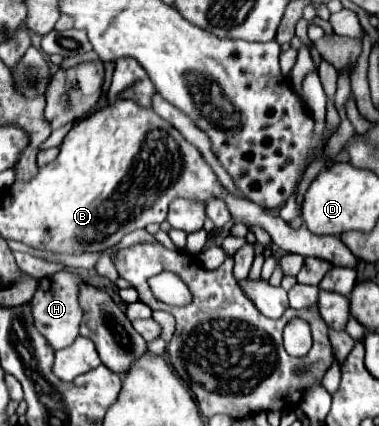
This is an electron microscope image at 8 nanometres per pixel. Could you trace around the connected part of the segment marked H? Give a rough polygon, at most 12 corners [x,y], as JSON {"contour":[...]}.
{"contour":[[43,277],[33,297],[35,327],[53,349],[79,335],[83,279]]}

